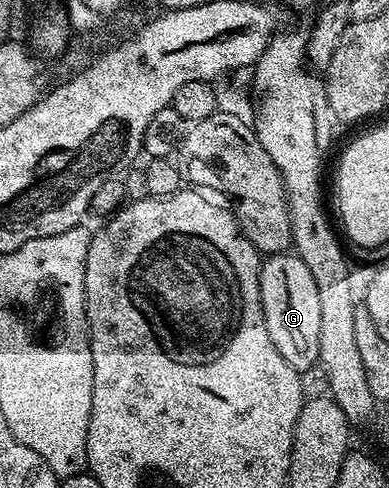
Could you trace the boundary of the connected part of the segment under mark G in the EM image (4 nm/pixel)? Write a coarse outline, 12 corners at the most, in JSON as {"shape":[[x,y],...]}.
{"shape":[[295,254],[260,266],[266,330],[295,372],[318,364],[318,286]]}

